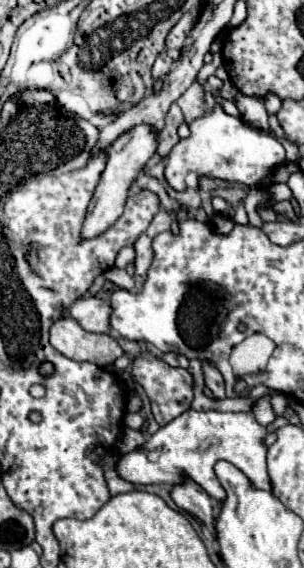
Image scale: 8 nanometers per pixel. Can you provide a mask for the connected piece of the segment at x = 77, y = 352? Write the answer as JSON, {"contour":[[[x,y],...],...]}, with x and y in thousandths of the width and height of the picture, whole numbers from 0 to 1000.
{"contour":[[[207,558],[168,576],[168,607],[227,632],[319,639],[326,646],[352,646],[405,625],[365,590],[293,586],[234,558]]]}

